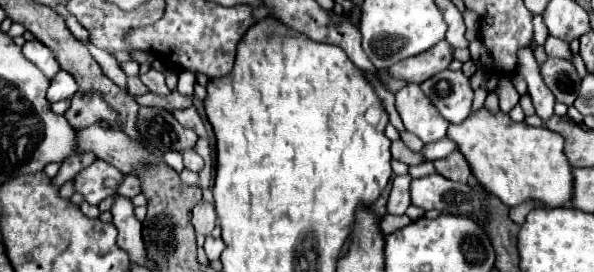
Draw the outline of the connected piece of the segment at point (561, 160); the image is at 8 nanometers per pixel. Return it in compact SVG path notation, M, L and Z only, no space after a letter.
M488 108L478 110L470 114L462 124L450 124L446 134L456 148L464 154L466 162L470 164L472 176L478 180L478 184L488 190L490 194L496 194L506 206L518 206L526 200L538 200L544 202L548 208L566 206L572 200L572 172L570 164L564 156L564 138L556 132L550 132L548 128L534 128L526 122L512 122L508 114L504 112L492 112Z

